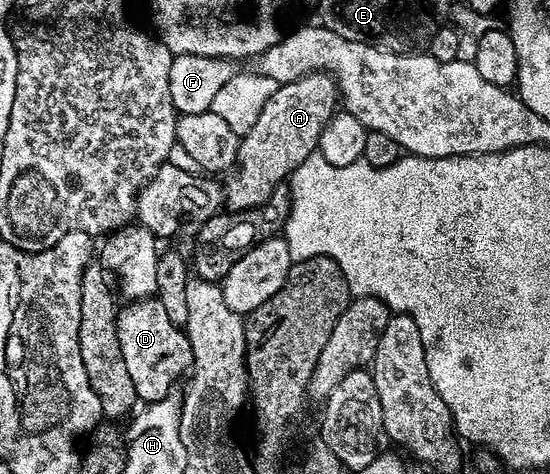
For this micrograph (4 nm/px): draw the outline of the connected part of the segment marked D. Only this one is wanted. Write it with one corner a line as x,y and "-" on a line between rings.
156,296
138,298
124,305
116,315
118,344
122,344
122,357
130,371
130,380
134,380
137,399
141,403
162,400
162,396
173,393
172,385
192,369
191,342
185,331
170,320

